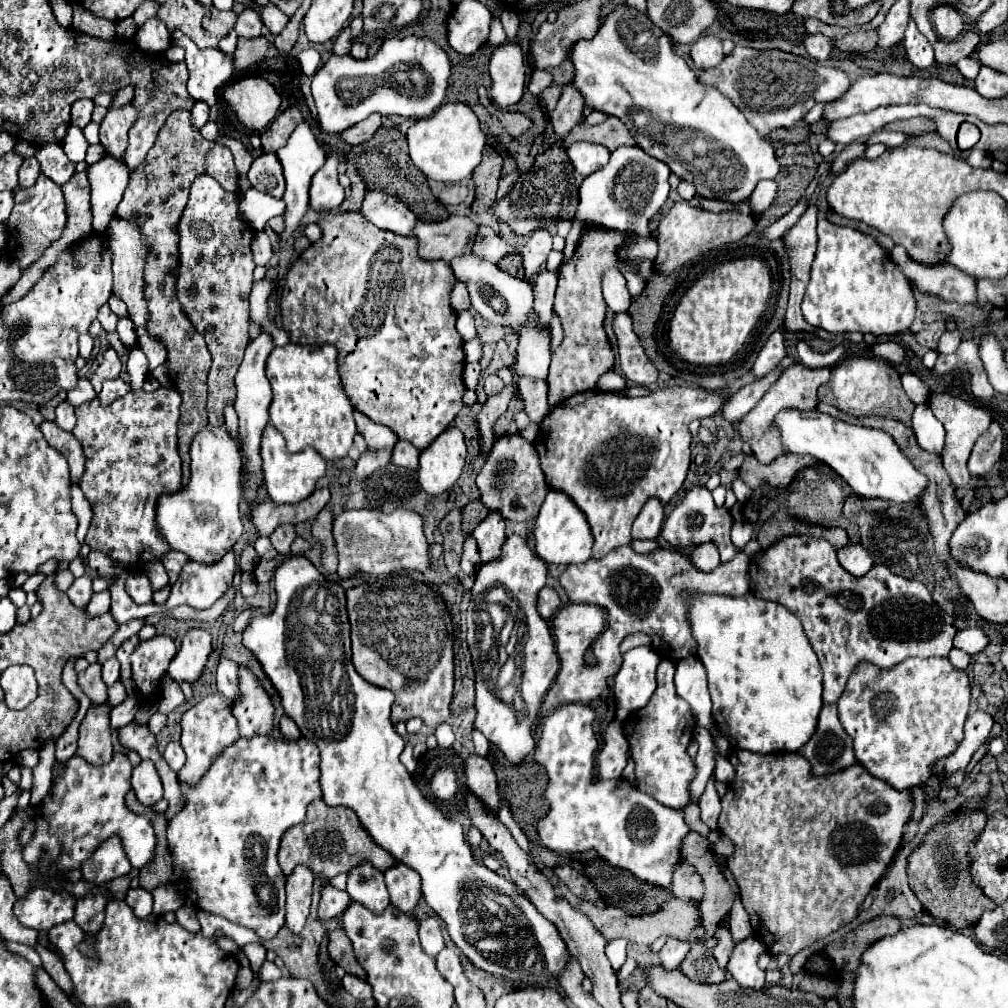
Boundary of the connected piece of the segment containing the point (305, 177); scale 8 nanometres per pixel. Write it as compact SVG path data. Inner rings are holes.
M301 122L295 128L295 132L291 134L289 142L281 150L277 150L277 158L279 158L279 162L283 166L283 172L285 172L286 189L283 200L287 204L287 212L285 212L285 232L281 234L281 240L287 240L287 238L293 236L295 228L299 226L299 220L303 218L303 214L309 208L309 186L311 186L311 178L325 164L325 152L317 144L317 140L315 140L309 124L307 122Z

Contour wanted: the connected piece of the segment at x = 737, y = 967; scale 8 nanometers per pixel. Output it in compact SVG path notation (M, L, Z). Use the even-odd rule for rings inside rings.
M753 936L739 942L727 966L729 976L733 976L743 988L761 990L765 986L765 972L757 966L757 956L763 954L765 950L767 950L765 944Z

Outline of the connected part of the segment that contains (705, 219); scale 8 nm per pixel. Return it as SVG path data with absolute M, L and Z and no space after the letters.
M685 200L675 202L673 208L659 222L659 228L655 234L657 244L659 244L659 252L657 252L657 258L653 262L653 268L655 268L655 272L669 276L677 268L681 268L683 264L701 256L703 252L741 240L747 234L747 230L753 230L753 226L755 226L755 218L747 216L747 214L735 214L735 212L713 214L707 210L693 208Z

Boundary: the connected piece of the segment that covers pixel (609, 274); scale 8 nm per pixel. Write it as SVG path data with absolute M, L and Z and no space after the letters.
M609 268L603 272L603 296L613 312L627 312L631 304L631 296L627 292L625 278L621 276L619 270Z

